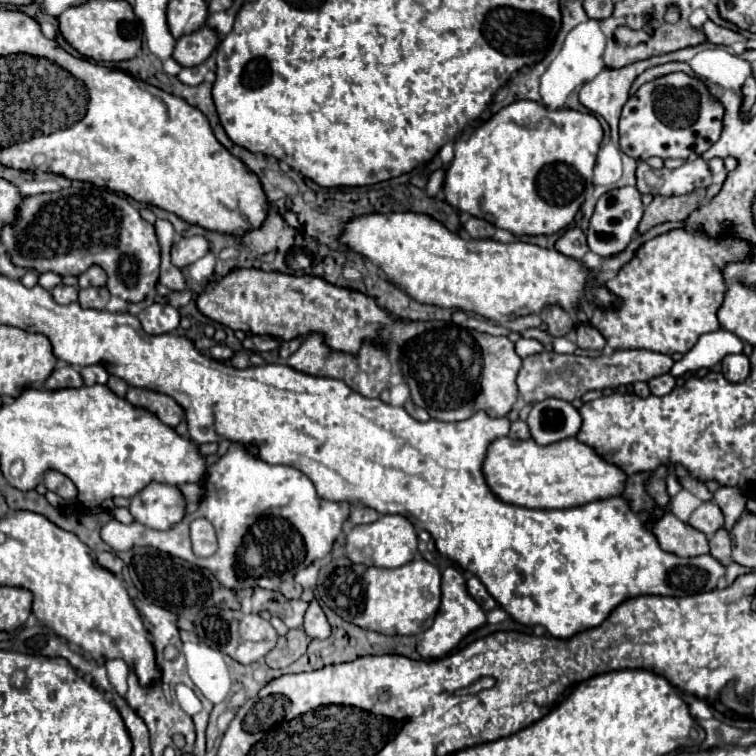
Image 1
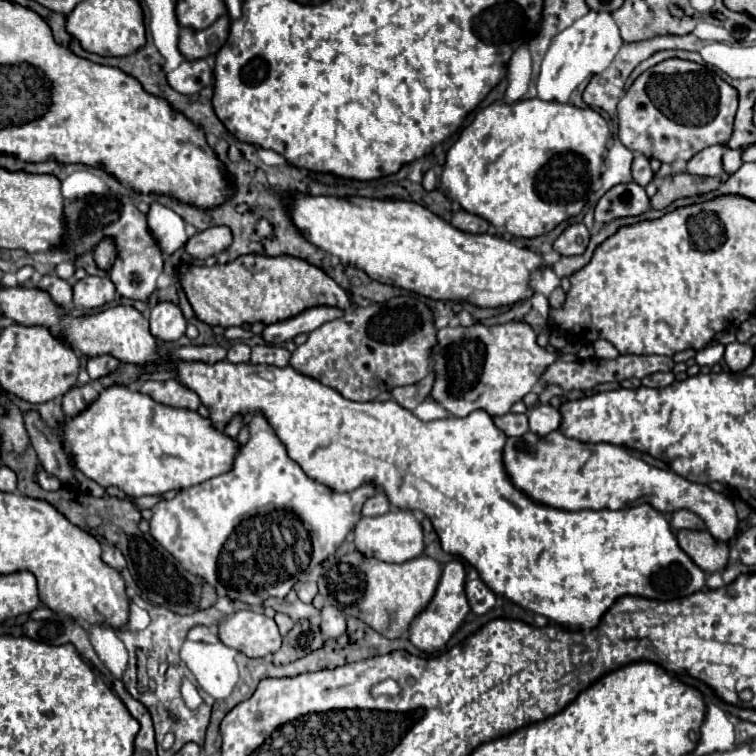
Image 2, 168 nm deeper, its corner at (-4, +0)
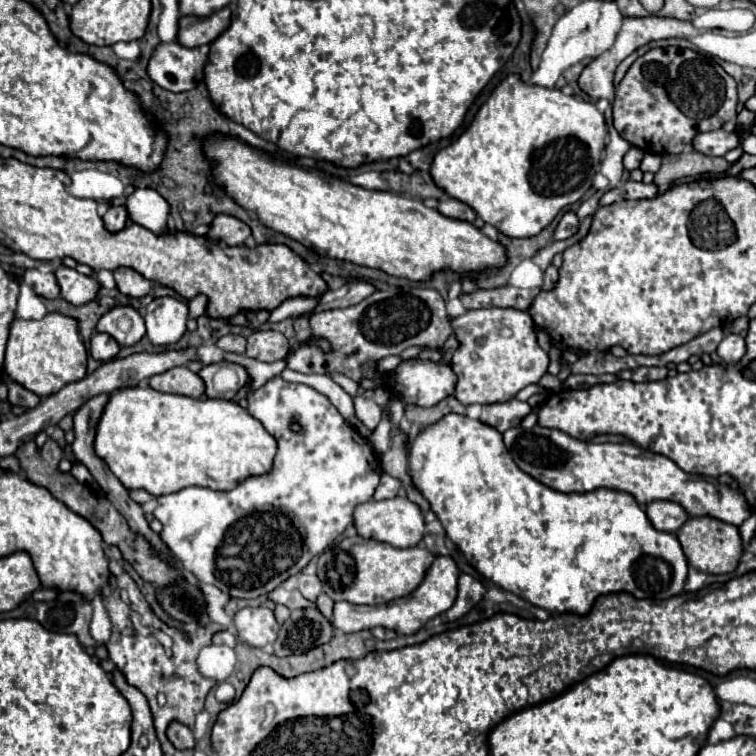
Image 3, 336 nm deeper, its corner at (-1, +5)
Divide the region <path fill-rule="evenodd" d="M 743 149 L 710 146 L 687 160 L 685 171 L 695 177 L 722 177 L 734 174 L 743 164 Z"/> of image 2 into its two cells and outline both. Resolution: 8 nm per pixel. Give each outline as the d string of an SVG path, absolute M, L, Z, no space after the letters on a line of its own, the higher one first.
M725 145L710 146L687 160L685 171L695 177L722 177L722 157Z
M725 149L722 157L724 176L732 175L736 170L739 170L743 164L743 160L741 160L742 152L743 149Z

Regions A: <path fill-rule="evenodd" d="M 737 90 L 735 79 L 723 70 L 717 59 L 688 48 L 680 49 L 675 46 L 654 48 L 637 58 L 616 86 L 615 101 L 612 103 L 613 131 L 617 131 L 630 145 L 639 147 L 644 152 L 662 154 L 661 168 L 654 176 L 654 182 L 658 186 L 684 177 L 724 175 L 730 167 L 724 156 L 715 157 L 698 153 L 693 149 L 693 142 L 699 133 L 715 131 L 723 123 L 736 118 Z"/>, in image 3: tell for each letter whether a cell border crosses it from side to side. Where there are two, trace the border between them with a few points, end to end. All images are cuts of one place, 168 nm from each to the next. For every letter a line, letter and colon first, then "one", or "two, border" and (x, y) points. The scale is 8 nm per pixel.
A: two, border (692, 149), (677, 153), (664, 152), (662, 154)

